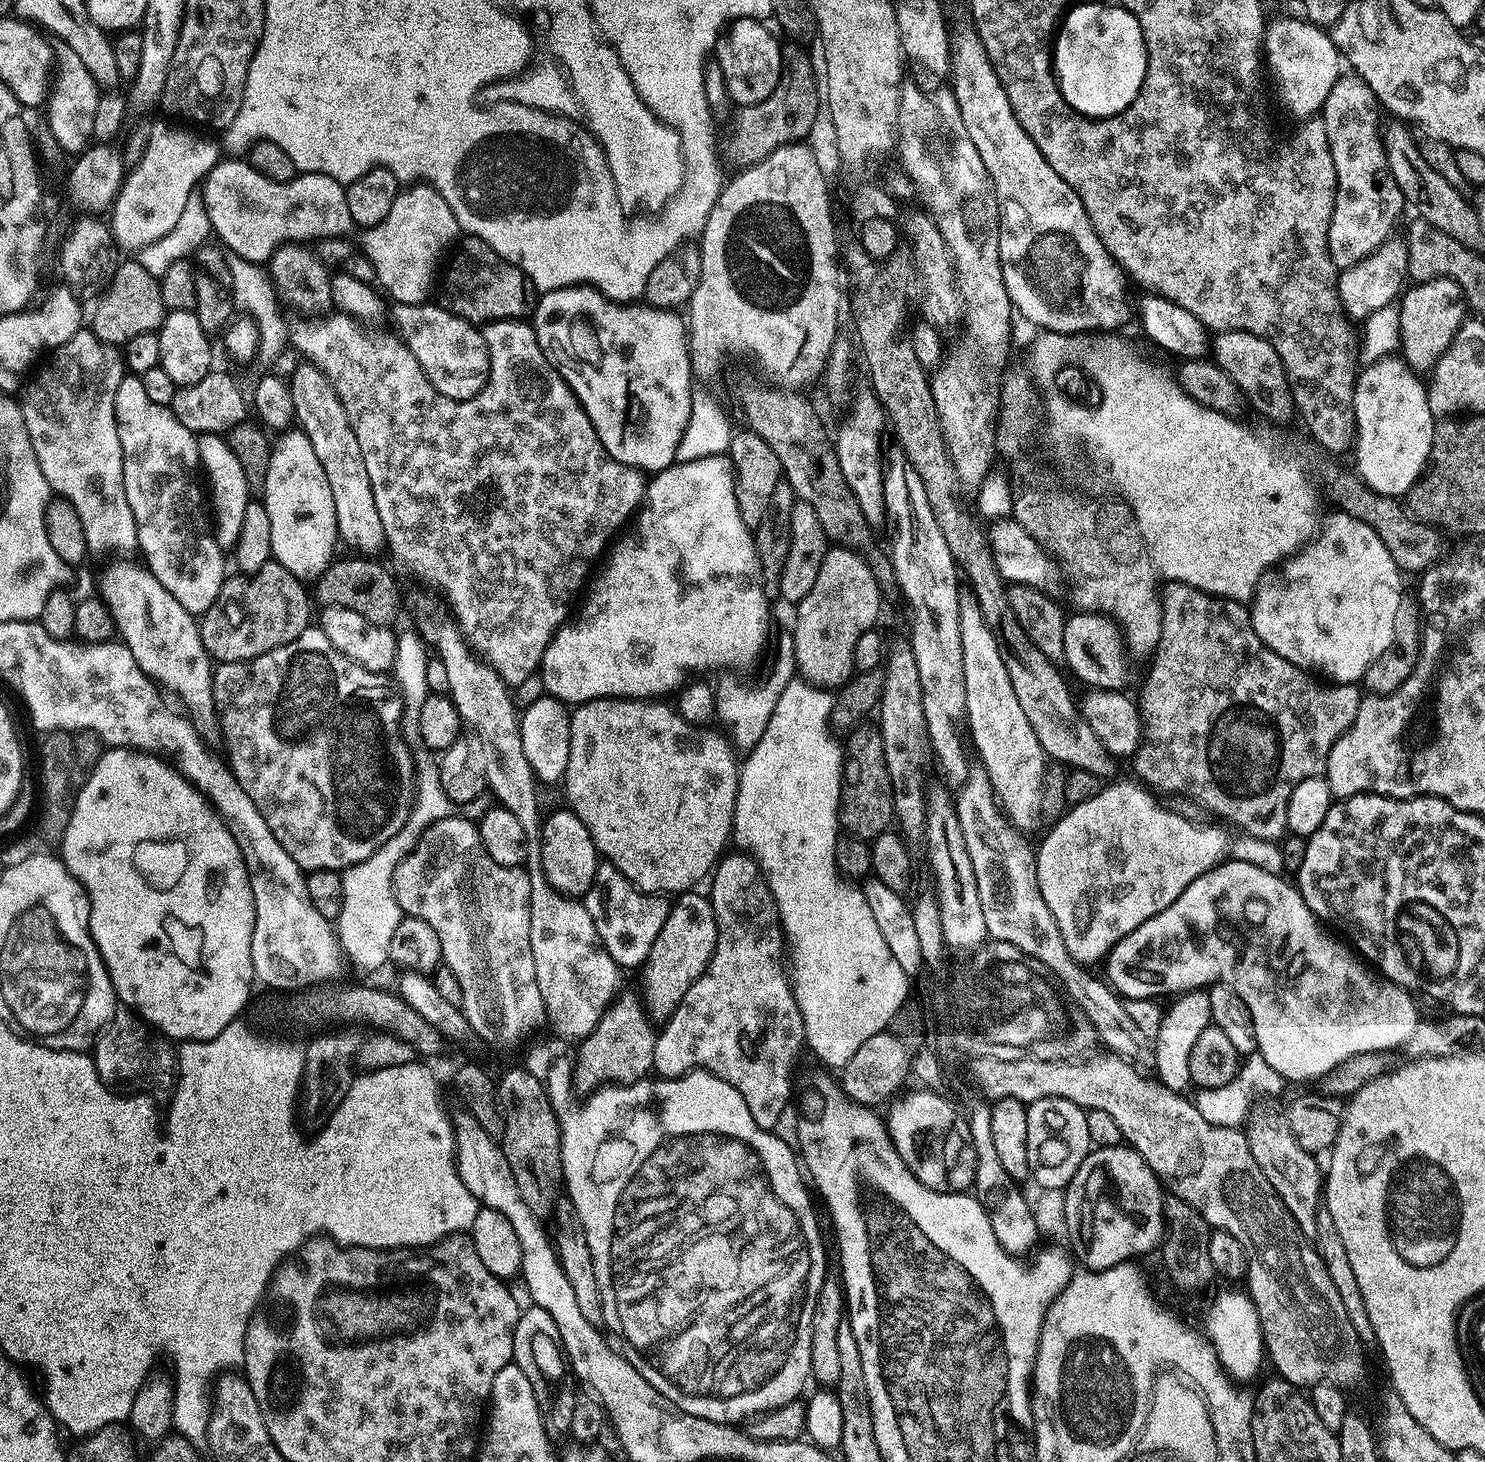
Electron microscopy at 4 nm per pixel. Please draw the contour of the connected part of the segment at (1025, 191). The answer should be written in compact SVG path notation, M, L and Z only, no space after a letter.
M964 18L952 24L948 33L948 54L950 57L950 91L958 102L962 114L962 126L970 134L970 142L978 146L978 154L988 171L992 191L996 193L996 204L1000 207L1000 262L1009 273L1016 272L1056 312L1032 312L1028 320L1037 324L1037 329L1046 332L1069 334L1112 334L1134 316L1134 308L1128 305L1128 288L1124 285L1126 273L1102 246L1082 202L1076 191L1042 158L1042 150L1034 146L1030 134L1022 130L1022 122L1006 98L1006 90L982 46L982 38L971 19Z

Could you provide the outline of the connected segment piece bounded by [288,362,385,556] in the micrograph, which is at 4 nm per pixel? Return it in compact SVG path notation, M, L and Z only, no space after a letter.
M307 362L301 365L289 377L291 397L296 410L296 420L314 446L314 454L326 473L335 504L336 529L339 539L357 553L364 556L377 555L385 547L385 530L378 508L374 505L373 487L359 449L358 438L350 427L346 412L342 409L337 392L330 386L329 380L315 364Z

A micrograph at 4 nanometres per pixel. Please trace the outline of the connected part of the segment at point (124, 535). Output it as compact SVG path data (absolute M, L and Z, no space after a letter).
M81 330L70 338L70 342L54 349L47 360L48 365L33 378L28 389L23 389L24 398L19 401L38 466L42 466L42 474L46 474L46 482L53 493L68 500L70 506L78 510L82 530L86 530L86 542L93 553L106 548L135 549L136 523L130 502L126 502L122 442L118 438L114 414L114 394L118 394L118 382L122 382L126 375L121 349L115 344L102 342L90 330Z

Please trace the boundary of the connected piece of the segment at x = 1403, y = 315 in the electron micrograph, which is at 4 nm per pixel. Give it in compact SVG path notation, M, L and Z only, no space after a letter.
M1448 276L1421 280L1411 286L1413 288L1410 290L1408 288L1398 300L1400 309L1399 351L1409 367L1415 369L1417 373L1424 374L1433 369L1445 349L1451 344L1460 325L1465 321L1466 301L1458 282L1454 282Z

